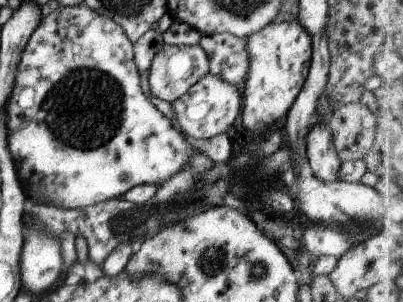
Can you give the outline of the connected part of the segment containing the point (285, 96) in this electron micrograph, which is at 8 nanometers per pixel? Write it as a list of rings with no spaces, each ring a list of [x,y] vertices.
[[[273,21],[251,33],[246,40],[249,70],[240,85],[242,126],[249,131],[249,136],[259,138],[265,130],[275,127],[279,118],[286,117],[302,89],[310,65],[311,38],[299,22]]]

